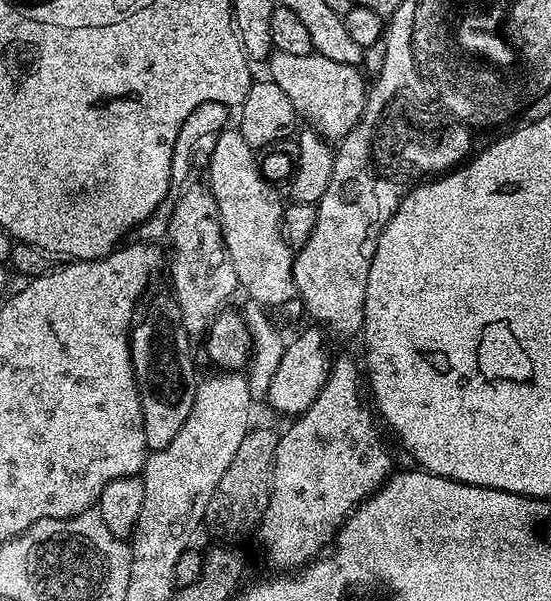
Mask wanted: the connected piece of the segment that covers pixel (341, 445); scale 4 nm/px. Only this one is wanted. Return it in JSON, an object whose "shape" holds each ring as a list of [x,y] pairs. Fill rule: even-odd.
{"shape":[[[338,358],[317,400],[300,417],[294,418],[285,435],[283,431],[277,440],[269,504],[259,524],[259,536],[265,546],[265,555],[270,565],[277,567],[273,569],[300,569],[312,563],[336,540],[337,532],[353,510],[380,489],[394,470],[393,459],[377,428],[378,420],[367,399],[365,404],[361,387],[363,391],[362,372],[361,375],[357,372],[351,360]]]}

